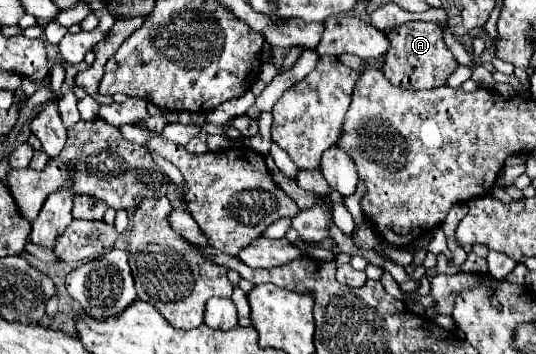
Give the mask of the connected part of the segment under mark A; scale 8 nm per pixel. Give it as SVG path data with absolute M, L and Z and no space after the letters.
M408 21L388 31L390 51L384 57L384 77L402 89L434 89L442 87L446 77L458 67L456 57L442 39L442 31L434 21Z

